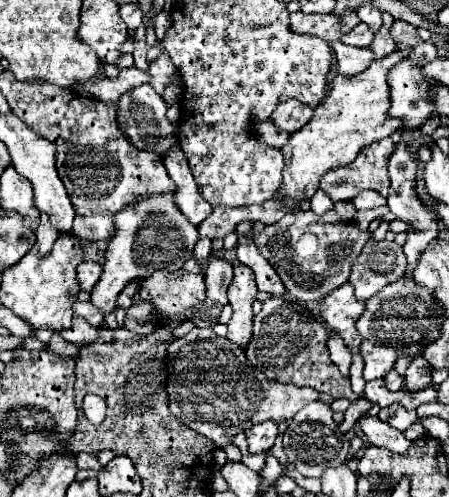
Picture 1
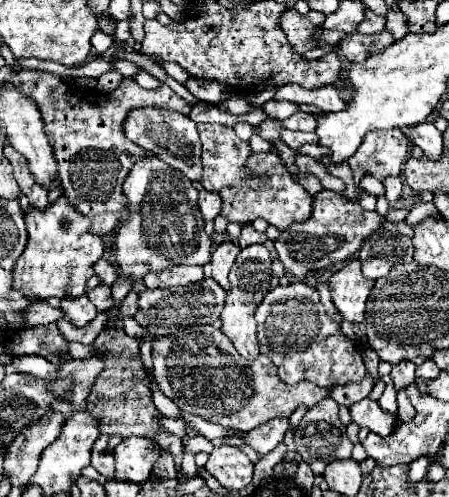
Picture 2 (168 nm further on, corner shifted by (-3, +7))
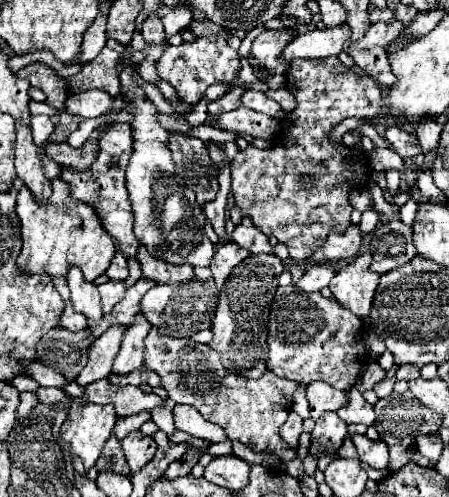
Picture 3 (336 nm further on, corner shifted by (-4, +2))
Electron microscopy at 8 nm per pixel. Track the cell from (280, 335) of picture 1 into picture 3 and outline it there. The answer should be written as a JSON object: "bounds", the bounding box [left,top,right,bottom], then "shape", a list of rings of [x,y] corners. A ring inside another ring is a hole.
{"bounds":[268,286,366,390],"shape":[[[278,286],[270,320],[268,320],[268,368],[280,378],[296,382],[328,382],[334,388],[350,390],[366,362],[362,344],[362,320],[338,306],[334,298],[324,298],[320,292],[304,292],[298,286]]]}

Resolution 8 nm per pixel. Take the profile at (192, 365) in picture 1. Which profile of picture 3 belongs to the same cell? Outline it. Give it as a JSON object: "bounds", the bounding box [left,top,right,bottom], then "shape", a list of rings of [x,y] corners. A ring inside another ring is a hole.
{"bounds":[144,330,302,462],"shape":[[[150,330],[150,334],[146,336],[144,342],[144,366],[154,370],[160,378],[162,378],[162,388],[168,392],[168,398],[174,400],[176,404],[190,404],[194,406],[208,422],[214,422],[218,426],[222,426],[228,434],[230,440],[240,440],[242,444],[252,446],[256,452],[268,452],[274,454],[276,458],[280,458],[282,462],[292,460],[296,454],[290,452],[290,446],[286,446],[286,442],[280,440],[278,428],[286,422],[288,412],[292,408],[292,400],[294,400],[294,392],[302,386],[298,382],[286,380],[276,376],[272,370],[266,370],[260,378],[250,380],[244,378],[232,370],[226,370],[222,366],[220,354],[216,354],[214,348],[210,348],[208,344],[194,344],[190,338],[170,338],[170,336],[160,336],[158,330]]]}

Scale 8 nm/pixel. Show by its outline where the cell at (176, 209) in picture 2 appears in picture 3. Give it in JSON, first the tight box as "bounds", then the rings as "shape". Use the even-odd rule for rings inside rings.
{"bounds":[120,66,214,266],"shape":[[[126,66],[120,74],[120,92],[134,100],[134,154],[126,168],[126,188],[130,194],[134,210],[134,236],[146,250],[158,260],[170,264],[190,264],[190,266],[210,266],[214,256],[214,244],[204,232],[204,210],[196,202],[196,194],[176,176],[176,168],[166,150],[168,130],[156,122],[156,106],[146,100],[144,92],[132,82],[132,66]]]}

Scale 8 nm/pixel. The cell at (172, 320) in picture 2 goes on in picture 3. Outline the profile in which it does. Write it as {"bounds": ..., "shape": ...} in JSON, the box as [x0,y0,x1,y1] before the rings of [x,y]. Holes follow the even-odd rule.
{"bounds":[142,280,218,338],"shape":[[[192,280],[178,286],[154,286],[150,288],[142,298],[142,314],[144,318],[158,328],[164,336],[176,336],[176,338],[188,338],[204,328],[212,326],[212,318],[218,306],[218,288],[216,282],[210,280]]]}

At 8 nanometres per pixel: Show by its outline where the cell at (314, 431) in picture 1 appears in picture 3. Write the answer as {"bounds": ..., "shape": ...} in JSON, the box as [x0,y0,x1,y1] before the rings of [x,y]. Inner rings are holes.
{"bounds":[308,412,346,460],"shape":[[[324,412],[310,432],[310,446],[308,454],[316,460],[330,456],[332,460],[338,458],[338,448],[346,438],[346,424],[338,418],[336,412]]]}

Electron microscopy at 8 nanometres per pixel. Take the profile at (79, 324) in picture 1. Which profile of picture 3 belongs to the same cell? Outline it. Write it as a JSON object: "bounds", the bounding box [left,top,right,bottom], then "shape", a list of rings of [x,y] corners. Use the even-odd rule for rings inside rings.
{"bounds":[66,268,102,322],"shape":[[[70,268],[66,282],[70,286],[72,308],[76,312],[84,314],[88,320],[96,320],[98,322],[102,318],[102,308],[100,308],[100,296],[98,296],[96,284],[94,282],[86,282],[78,268]]]}

